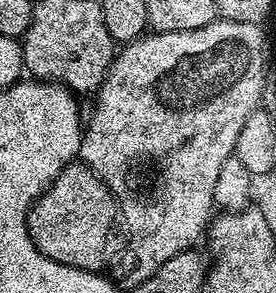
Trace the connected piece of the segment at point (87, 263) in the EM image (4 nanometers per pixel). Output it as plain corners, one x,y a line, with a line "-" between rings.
75,161
57,175
52,185
30,207
26,223
39,252
50,260
85,271
102,269
108,231
118,214
115,194
86,164

